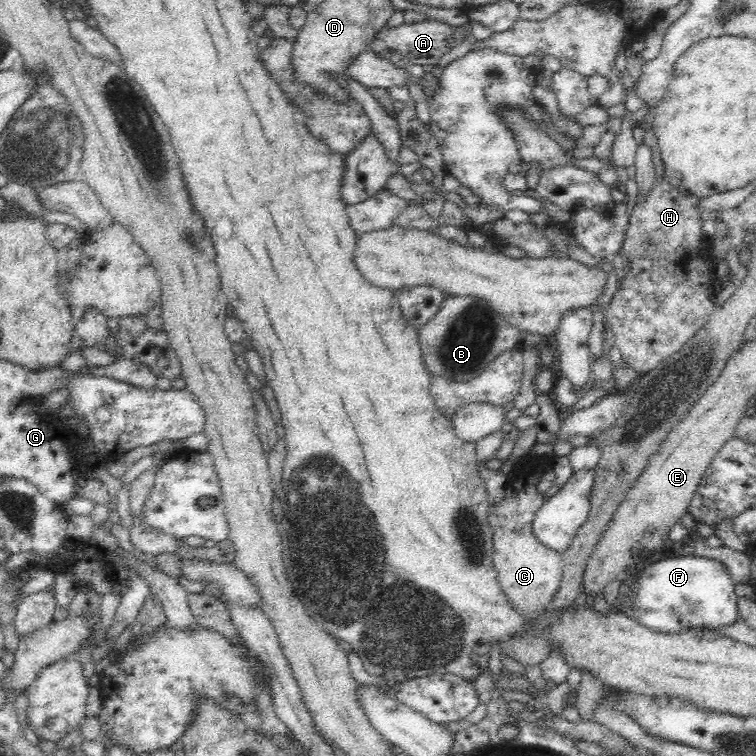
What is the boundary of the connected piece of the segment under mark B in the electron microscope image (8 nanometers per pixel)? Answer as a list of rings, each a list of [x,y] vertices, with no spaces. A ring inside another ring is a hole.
[[[447,295],[437,313],[418,328],[422,359],[430,376],[446,375],[455,382],[478,376],[503,350],[520,343],[520,329],[494,310],[488,301],[472,295]]]

